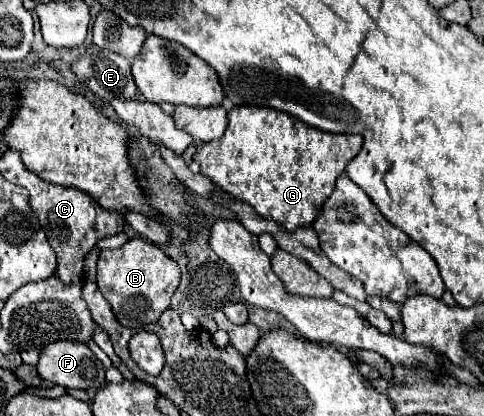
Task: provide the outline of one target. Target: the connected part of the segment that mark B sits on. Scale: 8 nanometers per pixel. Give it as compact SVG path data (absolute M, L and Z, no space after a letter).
M133 237L119 249L101 249L99 253L97 287L123 327L135 329L159 321L159 315L169 307L179 287L179 275L179 265L143 237Z

